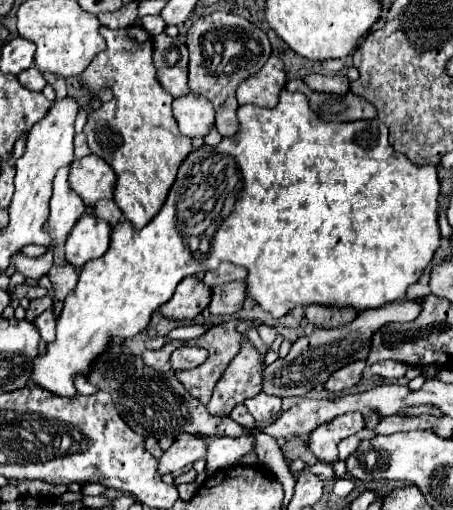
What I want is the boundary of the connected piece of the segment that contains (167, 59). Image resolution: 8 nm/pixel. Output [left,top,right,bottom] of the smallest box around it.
[153,34,189,98]

